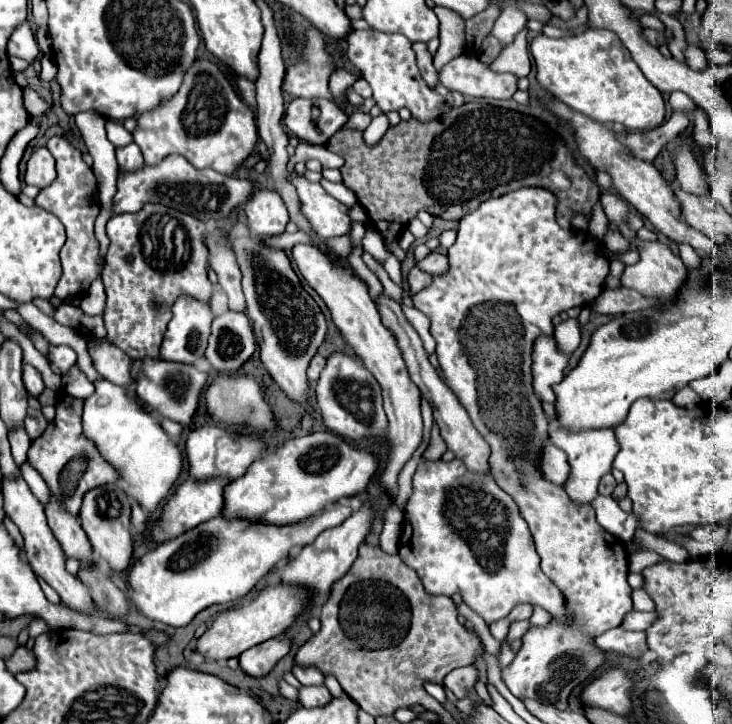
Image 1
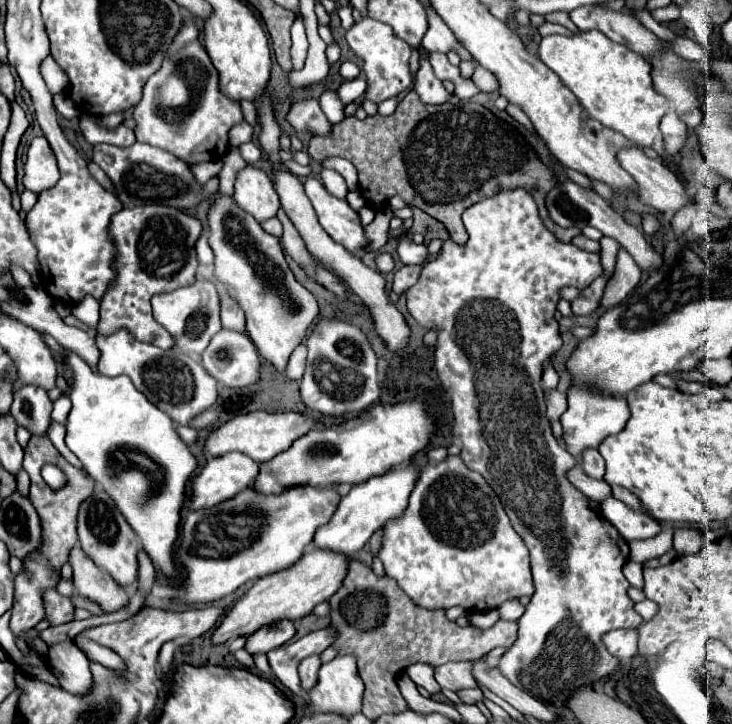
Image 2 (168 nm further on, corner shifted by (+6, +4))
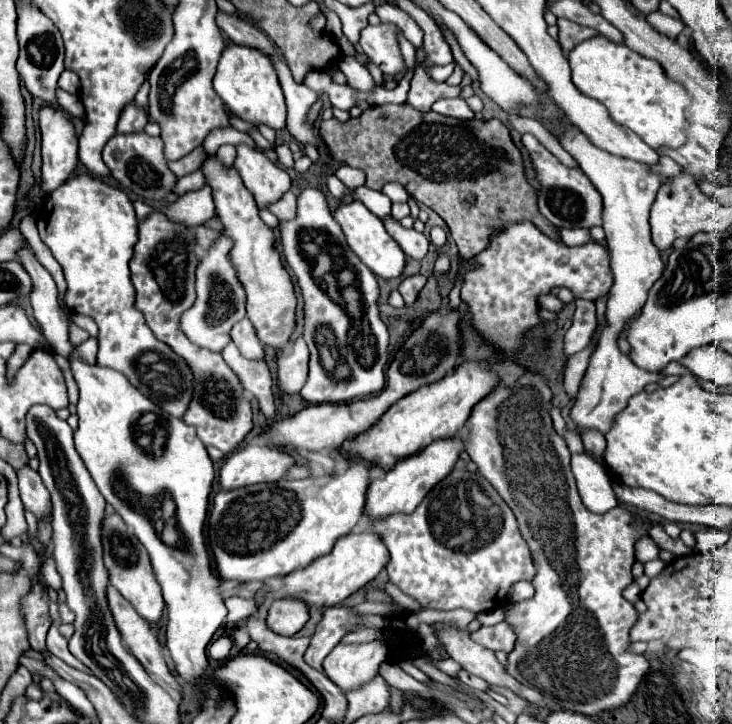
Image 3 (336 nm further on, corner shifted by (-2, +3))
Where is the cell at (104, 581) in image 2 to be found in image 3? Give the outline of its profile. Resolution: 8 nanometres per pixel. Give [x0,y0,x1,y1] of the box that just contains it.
[106,586,182,692]

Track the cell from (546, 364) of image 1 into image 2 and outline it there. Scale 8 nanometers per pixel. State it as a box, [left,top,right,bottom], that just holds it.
[544,391,566,421]

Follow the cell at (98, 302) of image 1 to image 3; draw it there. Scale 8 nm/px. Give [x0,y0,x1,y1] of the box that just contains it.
[78,338,98,362]

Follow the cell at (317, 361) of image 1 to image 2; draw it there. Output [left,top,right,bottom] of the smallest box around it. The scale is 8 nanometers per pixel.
[286,343,306,381]

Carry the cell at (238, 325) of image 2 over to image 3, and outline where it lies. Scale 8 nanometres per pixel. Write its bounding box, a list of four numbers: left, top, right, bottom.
[232,318,264,358]

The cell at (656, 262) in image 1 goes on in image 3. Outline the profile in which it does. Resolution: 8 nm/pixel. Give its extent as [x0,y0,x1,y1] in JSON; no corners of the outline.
[522,134,602,228]

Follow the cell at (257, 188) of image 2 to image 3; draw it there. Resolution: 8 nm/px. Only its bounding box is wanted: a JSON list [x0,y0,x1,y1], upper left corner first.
[234,146,290,210]

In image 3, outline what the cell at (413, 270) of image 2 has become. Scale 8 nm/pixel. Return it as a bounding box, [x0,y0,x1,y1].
[398,274,426,306]

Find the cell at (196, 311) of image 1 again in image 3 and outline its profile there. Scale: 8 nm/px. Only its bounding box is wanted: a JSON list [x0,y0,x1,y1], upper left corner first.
[180,236,246,352]

